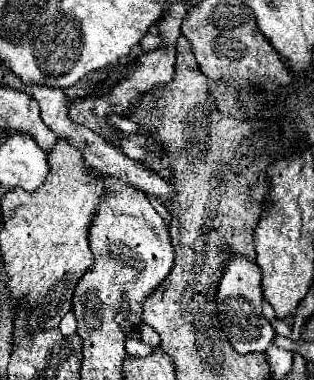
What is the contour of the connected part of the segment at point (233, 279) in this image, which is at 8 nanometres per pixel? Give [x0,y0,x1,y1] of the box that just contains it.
[218,255,276,353]

